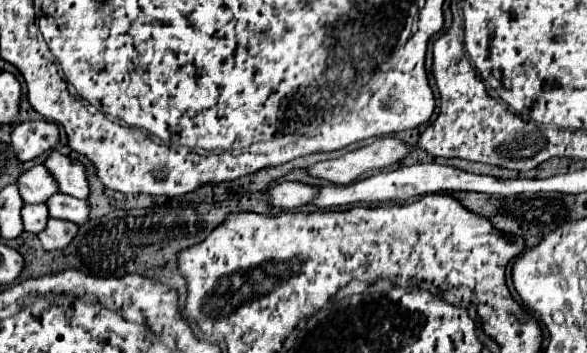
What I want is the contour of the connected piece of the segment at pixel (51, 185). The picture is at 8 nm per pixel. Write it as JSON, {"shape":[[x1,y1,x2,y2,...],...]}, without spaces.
{"shape":[[34,166,32,170,24,172,24,176,20,176,18,180,18,186,26,204,48,202,50,196,60,192,56,178,46,166]]}

